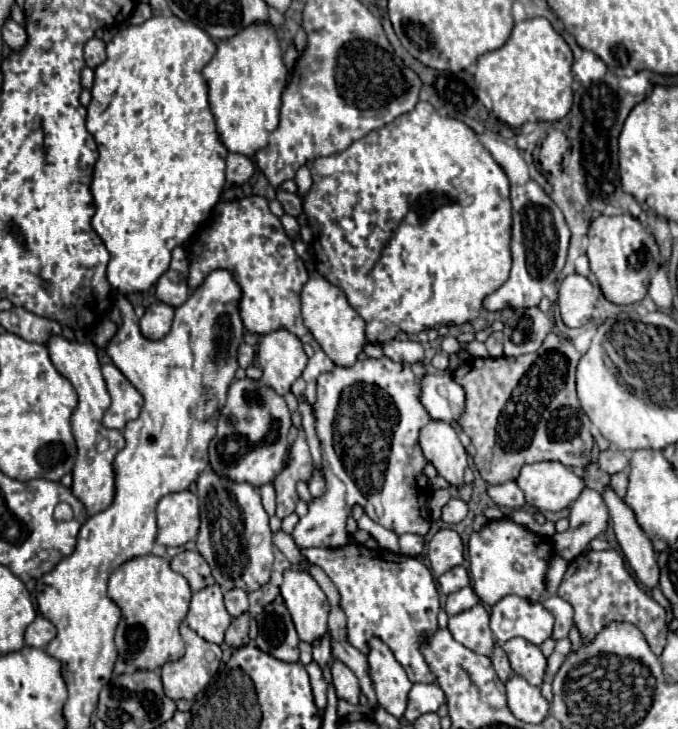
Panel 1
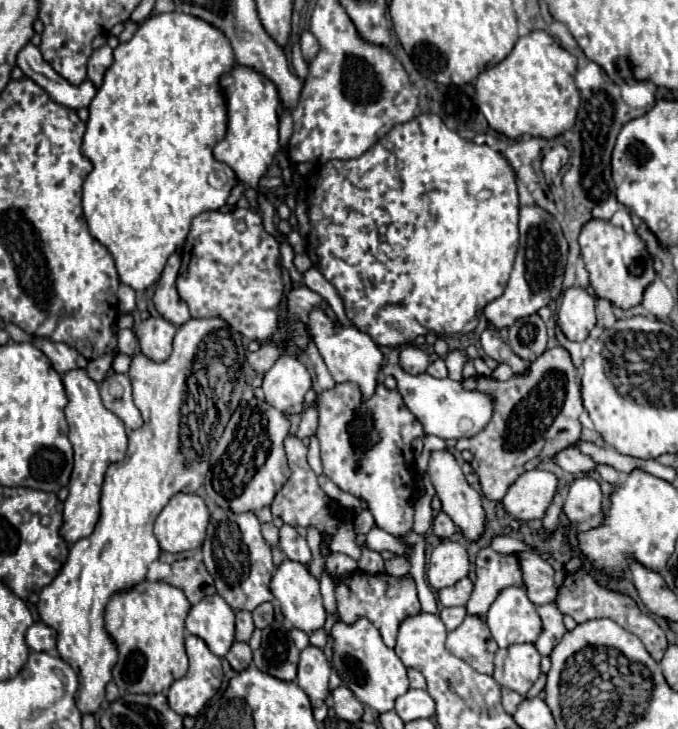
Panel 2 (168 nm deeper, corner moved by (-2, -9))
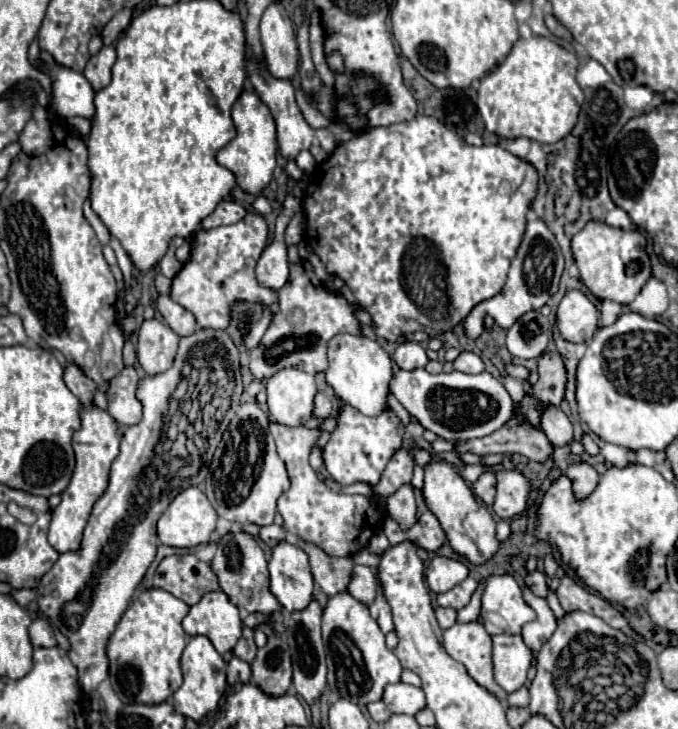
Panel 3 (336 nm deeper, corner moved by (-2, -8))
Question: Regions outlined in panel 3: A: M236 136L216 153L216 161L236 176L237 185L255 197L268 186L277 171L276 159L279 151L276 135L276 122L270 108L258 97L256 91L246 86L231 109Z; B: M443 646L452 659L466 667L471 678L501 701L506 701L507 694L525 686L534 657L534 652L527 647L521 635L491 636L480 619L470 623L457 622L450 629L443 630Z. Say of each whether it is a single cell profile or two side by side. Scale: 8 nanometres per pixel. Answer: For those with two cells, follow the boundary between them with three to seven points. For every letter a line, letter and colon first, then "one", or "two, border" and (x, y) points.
A: one
B: two, border (492, 636), (491, 658), (493, 679), (507, 693)

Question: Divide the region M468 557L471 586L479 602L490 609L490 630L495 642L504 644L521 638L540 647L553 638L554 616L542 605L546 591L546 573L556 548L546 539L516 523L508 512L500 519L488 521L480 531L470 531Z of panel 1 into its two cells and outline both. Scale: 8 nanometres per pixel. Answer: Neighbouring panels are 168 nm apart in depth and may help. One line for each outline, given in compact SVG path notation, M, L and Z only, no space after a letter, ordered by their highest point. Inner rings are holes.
M508 512L500 519L488 521L480 531L470 531L468 557L470 562L471 586L479 602L488 609L507 595L516 595L525 602L540 603L547 594L546 573L556 548L551 539L546 539L516 523Z
M507 595L490 608L490 630L500 644L521 638L540 647L553 638L554 622L542 602L525 602L516 595Z

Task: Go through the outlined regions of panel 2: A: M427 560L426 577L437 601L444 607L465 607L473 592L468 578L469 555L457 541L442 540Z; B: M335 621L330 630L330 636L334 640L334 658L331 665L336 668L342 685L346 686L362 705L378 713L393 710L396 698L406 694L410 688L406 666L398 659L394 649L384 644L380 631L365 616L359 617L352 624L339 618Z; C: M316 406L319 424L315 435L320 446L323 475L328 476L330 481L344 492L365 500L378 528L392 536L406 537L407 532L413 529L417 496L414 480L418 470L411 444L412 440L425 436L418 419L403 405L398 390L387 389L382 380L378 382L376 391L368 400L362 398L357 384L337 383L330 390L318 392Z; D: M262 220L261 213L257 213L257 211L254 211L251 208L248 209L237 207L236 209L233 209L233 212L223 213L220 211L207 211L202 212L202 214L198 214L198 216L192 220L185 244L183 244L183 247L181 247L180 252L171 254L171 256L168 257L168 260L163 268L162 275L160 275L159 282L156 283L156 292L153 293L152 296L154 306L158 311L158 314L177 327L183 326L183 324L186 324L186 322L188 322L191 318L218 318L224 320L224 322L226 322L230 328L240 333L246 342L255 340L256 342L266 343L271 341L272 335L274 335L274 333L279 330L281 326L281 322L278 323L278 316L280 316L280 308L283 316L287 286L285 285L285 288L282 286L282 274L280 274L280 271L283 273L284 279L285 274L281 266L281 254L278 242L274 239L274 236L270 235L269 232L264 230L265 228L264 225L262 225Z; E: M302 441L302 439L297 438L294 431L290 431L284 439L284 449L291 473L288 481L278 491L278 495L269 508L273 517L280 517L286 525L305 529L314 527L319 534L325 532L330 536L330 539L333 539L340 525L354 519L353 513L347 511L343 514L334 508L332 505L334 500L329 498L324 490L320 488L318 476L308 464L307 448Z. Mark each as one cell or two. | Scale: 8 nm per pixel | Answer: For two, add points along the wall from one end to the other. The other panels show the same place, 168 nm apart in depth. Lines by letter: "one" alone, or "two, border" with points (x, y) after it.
A: two, border (467, 577), (462, 577), (452, 585), (441, 587), (436, 592)
B: one
C: one
D: two, border (180, 252), (180, 265), (175, 278), (175, 287), (191, 317)
E: one

